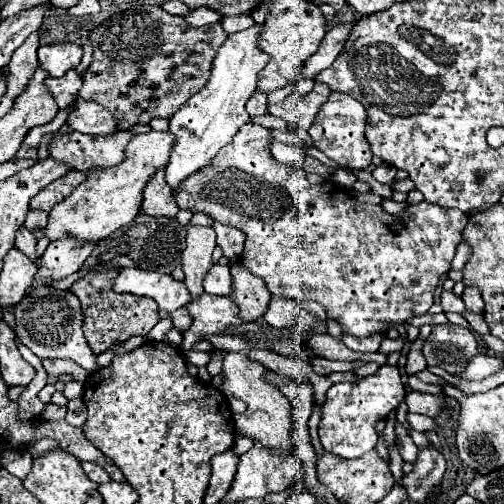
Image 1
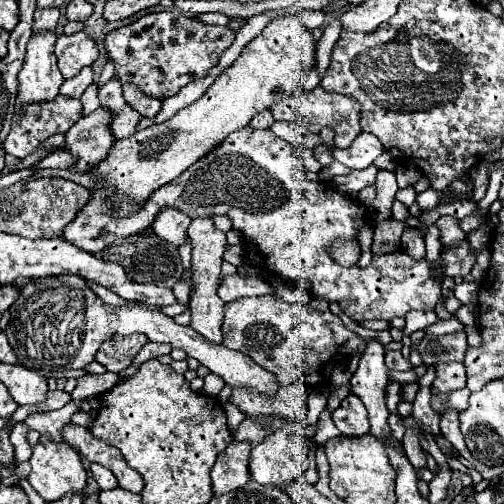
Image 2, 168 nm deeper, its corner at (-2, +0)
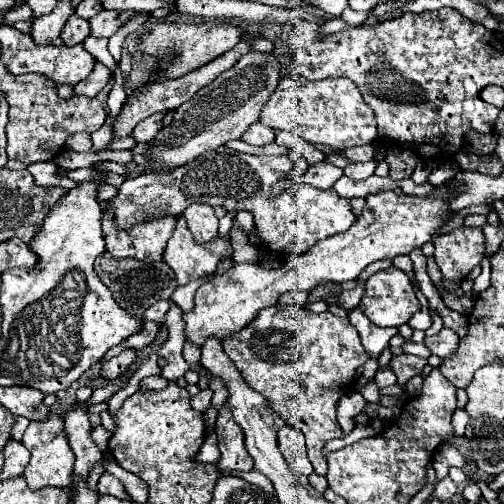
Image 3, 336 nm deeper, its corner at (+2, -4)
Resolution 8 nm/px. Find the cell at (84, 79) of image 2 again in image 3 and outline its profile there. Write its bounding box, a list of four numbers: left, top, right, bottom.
[75,63,113,97]

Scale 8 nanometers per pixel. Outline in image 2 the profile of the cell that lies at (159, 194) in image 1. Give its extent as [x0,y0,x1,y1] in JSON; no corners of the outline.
[151,207,191,247]

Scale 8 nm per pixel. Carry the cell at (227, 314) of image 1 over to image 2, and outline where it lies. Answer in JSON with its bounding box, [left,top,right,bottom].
[221,295,365,387]

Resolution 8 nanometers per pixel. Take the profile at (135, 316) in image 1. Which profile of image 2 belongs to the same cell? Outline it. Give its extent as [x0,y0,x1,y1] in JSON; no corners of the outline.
[97,333,149,373]

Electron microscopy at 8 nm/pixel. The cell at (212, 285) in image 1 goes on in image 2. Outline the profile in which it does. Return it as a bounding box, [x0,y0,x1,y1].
[217,275,273,303]

